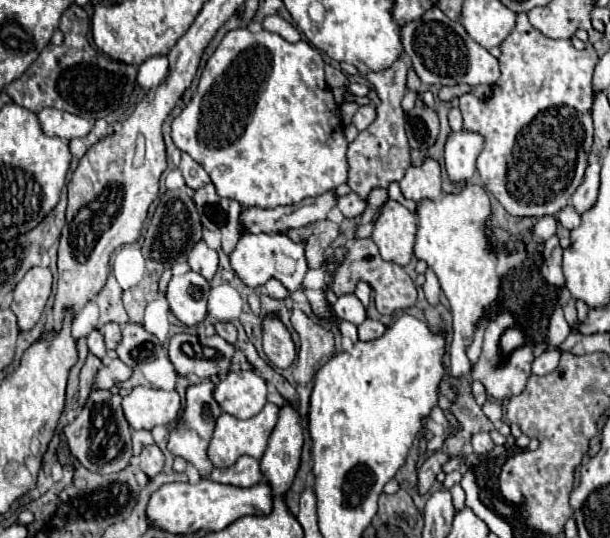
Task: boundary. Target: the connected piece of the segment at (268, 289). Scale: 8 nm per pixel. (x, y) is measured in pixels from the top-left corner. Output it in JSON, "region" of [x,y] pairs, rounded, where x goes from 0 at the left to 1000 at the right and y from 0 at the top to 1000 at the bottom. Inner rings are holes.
{"region":[[[439,520],[439,524],[433,528],[433,543],[436,543],[439,550],[446,550],[446,554],[456,554],[456,558],[466,558],[466,554],[475,550],[475,543],[472,543],[456,520]]]}

